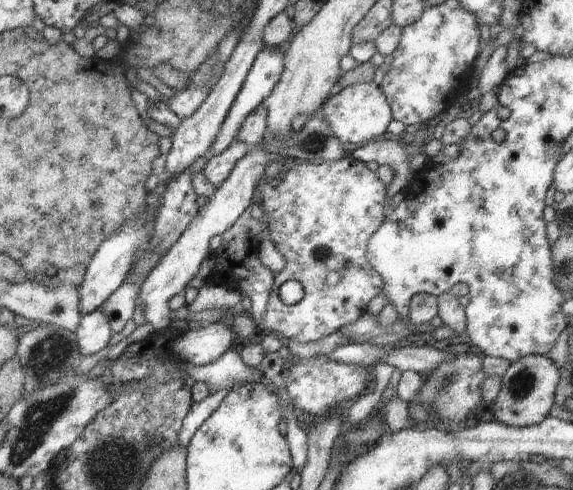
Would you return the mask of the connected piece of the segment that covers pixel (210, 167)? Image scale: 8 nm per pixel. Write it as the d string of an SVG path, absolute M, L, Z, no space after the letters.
M235 140L223 153L218 156L208 156L203 175L215 187L219 187L232 173L236 163L250 151L250 145Z

